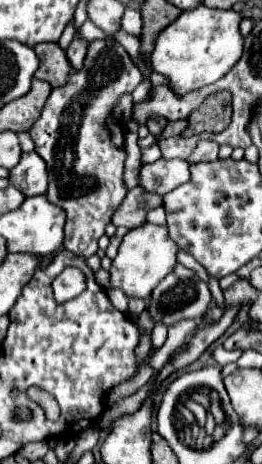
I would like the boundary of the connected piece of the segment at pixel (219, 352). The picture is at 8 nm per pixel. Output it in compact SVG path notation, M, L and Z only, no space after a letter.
M216 346L216 348L214 348L214 360L216 360L220 366L226 366L226 364L230 364L230 362L236 362L240 356L242 356L242 350L228 352L228 350L224 350L222 346Z

